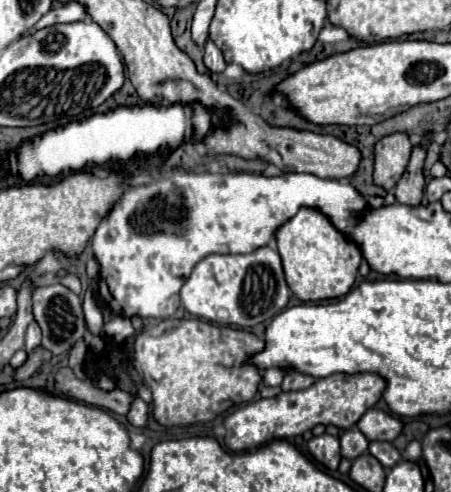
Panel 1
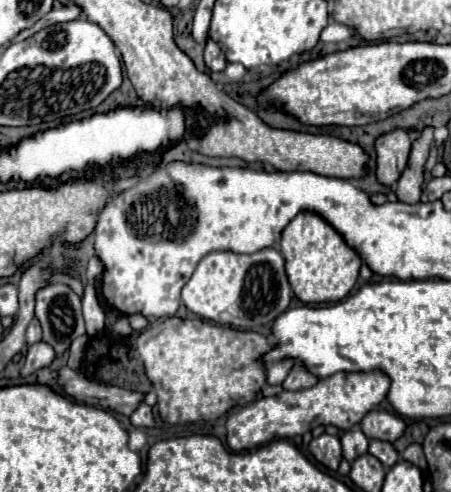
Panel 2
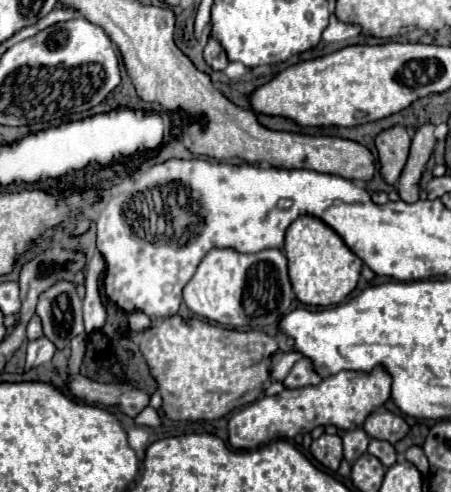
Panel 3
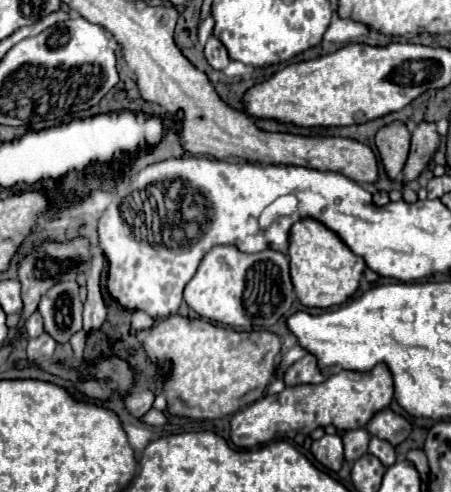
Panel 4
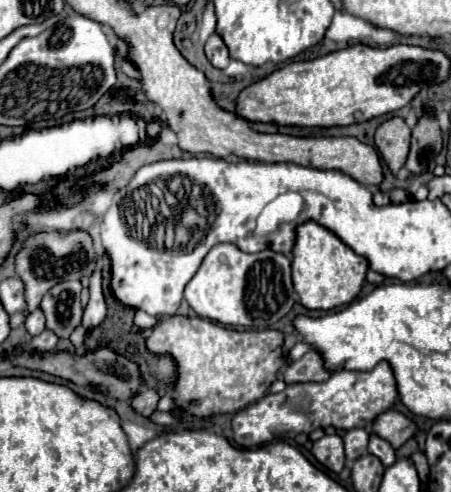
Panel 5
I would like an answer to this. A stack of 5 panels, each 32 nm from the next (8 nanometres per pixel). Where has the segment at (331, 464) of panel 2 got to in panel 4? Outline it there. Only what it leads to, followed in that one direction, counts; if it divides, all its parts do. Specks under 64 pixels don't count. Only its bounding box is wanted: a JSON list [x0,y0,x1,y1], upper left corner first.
[310,434,344,472]

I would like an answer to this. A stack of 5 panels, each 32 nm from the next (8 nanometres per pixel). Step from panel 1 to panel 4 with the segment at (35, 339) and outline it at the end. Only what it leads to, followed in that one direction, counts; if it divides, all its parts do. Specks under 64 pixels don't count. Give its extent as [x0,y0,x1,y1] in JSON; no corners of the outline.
[26,312,44,338]

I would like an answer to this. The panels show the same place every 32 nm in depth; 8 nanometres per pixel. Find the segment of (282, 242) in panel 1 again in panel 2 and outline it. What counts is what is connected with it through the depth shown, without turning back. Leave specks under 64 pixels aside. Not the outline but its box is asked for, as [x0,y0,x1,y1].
[280,212,360,304]

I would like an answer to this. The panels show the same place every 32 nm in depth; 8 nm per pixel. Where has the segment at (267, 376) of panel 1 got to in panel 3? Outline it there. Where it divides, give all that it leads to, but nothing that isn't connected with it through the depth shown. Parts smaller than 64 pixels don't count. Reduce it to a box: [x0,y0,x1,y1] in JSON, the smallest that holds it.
[270,351,302,381]

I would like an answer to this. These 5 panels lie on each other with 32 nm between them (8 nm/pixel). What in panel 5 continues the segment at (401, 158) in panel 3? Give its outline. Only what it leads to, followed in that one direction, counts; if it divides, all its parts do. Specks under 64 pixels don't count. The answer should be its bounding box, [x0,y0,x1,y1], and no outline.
[374,116,410,174]

